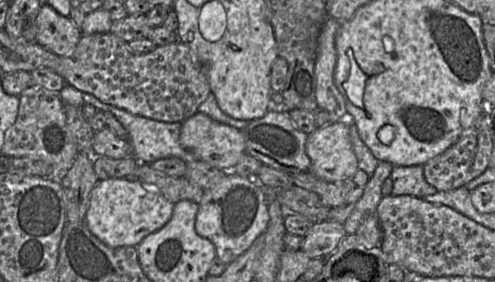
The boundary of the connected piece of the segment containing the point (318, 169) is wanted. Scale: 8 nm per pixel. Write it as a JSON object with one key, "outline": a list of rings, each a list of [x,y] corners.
{"outline":[[[347,114],[341,122],[334,122],[324,127],[318,127],[308,134],[305,151],[310,159],[309,172],[317,178],[329,182],[342,179],[352,179],[358,170],[358,162],[350,141],[350,121],[353,117]]]}

